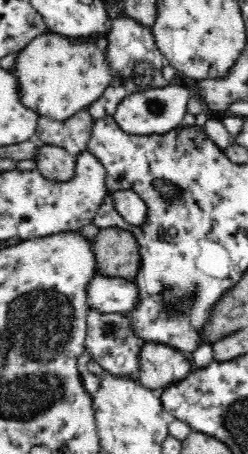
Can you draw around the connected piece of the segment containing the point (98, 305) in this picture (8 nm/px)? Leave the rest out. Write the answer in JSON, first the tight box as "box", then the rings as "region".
{"box":[87,273,139,313],"region":[[[98,273],[89,281],[87,306],[105,313],[128,313],[137,305],[139,288],[132,280],[112,278]]]}

